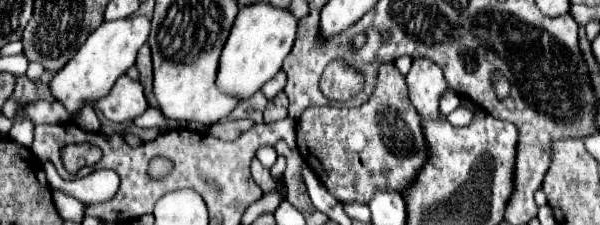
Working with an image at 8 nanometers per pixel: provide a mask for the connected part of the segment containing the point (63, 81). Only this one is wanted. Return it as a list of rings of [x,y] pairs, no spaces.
[[[129,16],[123,20],[103,22],[95,32],[89,34],[87,42],[81,50],[69,60],[65,68],[61,68],[51,80],[51,94],[57,98],[67,112],[77,112],[83,108],[85,100],[97,100],[105,96],[115,80],[123,76],[131,66],[135,66],[135,58],[139,48],[147,42],[151,28],[151,20],[145,16]]]

